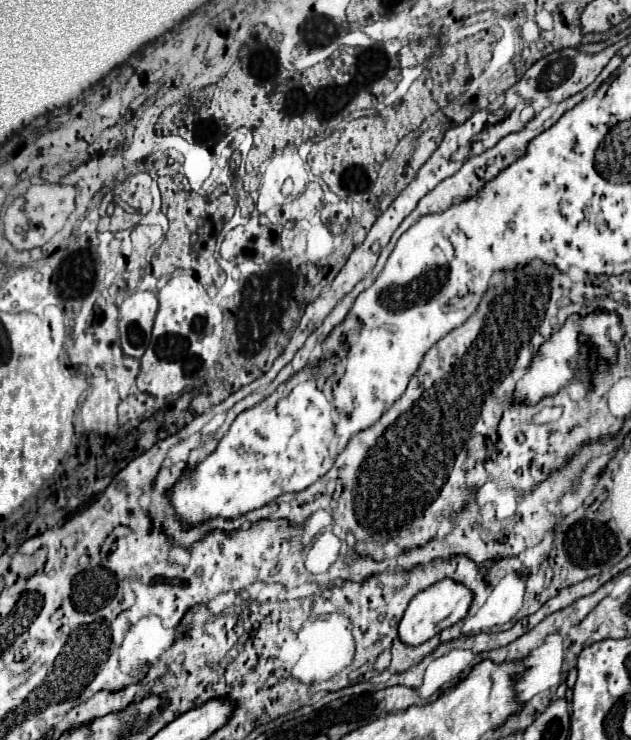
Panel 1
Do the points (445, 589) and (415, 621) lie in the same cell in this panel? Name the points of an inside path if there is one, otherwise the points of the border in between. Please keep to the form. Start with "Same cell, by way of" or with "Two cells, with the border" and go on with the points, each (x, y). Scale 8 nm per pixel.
Same cell, by way of (429, 601)

